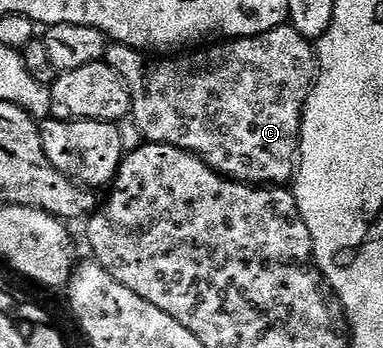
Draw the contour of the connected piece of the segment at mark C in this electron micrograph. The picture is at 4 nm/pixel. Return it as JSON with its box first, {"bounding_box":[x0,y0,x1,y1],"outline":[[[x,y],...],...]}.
{"bounding_box":[104,24,318,184],"outline":[[[291,24],[276,26],[262,34],[256,34],[250,38],[231,38],[221,40],[218,46],[210,50],[197,48],[192,52],[181,52],[178,58],[173,56],[146,56],[134,46],[122,46],[120,44],[109,44],[105,48],[104,61],[113,66],[121,78],[129,86],[129,101],[131,103],[131,122],[137,125],[137,130],[142,134],[146,143],[162,142],[168,146],[179,146],[184,150],[190,150],[198,158],[204,160],[212,170],[225,175],[231,180],[238,180],[246,184],[285,184],[294,177],[299,151],[301,149],[301,113],[305,111],[305,102],[309,98],[309,89],[313,87],[315,71],[318,69],[315,57],[315,46],[310,39],[302,36]]]}

